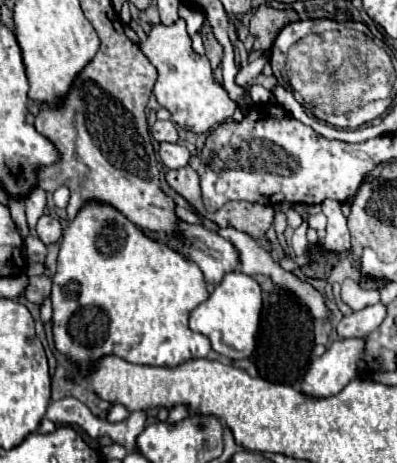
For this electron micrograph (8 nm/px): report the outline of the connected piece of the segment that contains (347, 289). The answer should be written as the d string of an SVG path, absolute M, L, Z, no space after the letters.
M350 278L342 282L342 294L340 296L342 296L342 302L348 304L354 312L378 302L378 290L364 290Z

